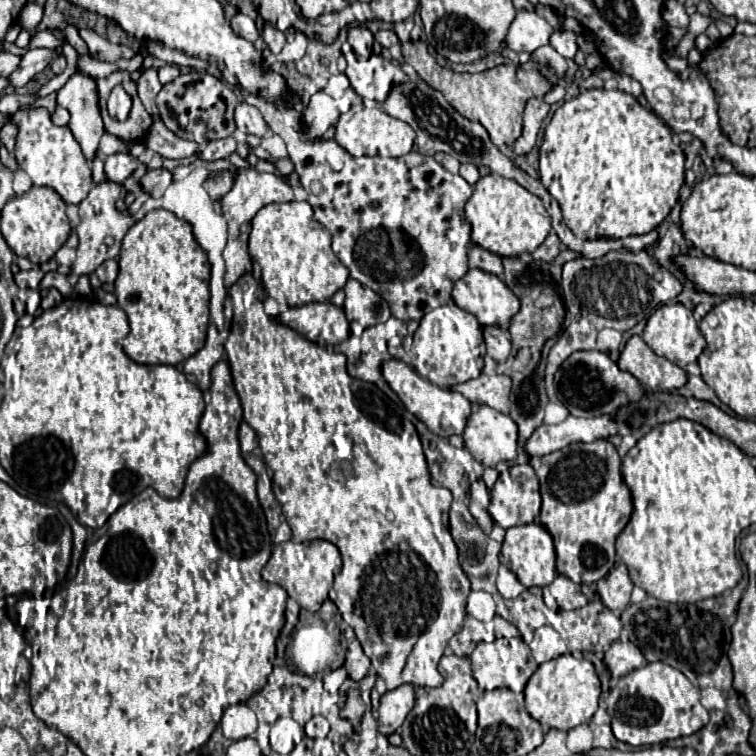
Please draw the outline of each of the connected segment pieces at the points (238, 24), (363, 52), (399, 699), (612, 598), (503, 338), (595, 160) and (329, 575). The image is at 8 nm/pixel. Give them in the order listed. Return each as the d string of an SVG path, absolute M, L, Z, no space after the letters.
M238 12L236 16L232 16L232 18L230 18L230 28L234 30L234 34L242 36L242 38L248 40L248 42L256 42L256 38L258 38L256 24L254 24L254 20L248 18L246 14L240 14L240 12Z
M352 26L348 30L348 44L354 48L358 56L368 58L372 54L372 42L374 42L374 36L366 26Z
M402 684L396 690L390 690L382 696L380 708L378 708L378 730L384 736L390 736L396 732L402 722L406 720L408 712L414 706L414 686L412 684Z
M620 560L612 566L612 570L596 586L598 586L596 592L606 608L624 610L630 604L630 594L634 586L632 586L626 566Z
M484 326L484 342L488 356L492 356L496 362L504 362L510 354L510 338L508 330L498 326Z
M592 88L582 92L580 96L564 102L560 108L556 108L550 124L544 130L544 140L540 146L540 182L546 186L546 190L552 194L552 198L560 204L562 216L566 226L582 240L594 240L594 238L626 238L632 234L648 234L650 230L654 230L674 208L674 204L678 202L678 194L680 188L684 184L684 152L678 144L672 142L672 134L670 128L664 124L664 120L660 116L656 116L652 110L646 110L644 106L638 104L638 100L632 94L620 92L620 90L604 90L604 88Z
M288 540L274 548L270 560L262 568L262 578L266 582L282 586L288 592L288 596L300 604L300 608L316 612L316 610L320 610L322 602L328 598L332 580L334 580L336 572L340 572L340 568L342 568L340 552L332 542L312 540L312 542L296 544L296 542Z

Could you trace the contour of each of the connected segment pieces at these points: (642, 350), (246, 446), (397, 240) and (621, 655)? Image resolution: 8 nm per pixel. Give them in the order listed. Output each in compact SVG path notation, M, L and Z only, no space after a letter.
M632 336L620 352L618 368L630 372L638 382L650 390L678 390L686 384L686 372L656 356L640 336Z
M242 422L242 424L240 424L238 440L240 440L240 450L242 450L242 454L248 454L248 452L252 452L252 450L258 446L256 432L254 432L246 422Z
M239 85L237 87L244 101L256 106L270 130L286 142L290 160L308 192L308 204L314 208L314 220L330 230L332 250L350 270L350 276L364 286L370 286L376 294L382 294L390 304L392 314L400 320L420 320L424 312L450 304L454 282L468 270L466 246L470 244L470 224L464 218L464 204L472 194L472 186L462 176L448 172L434 158L422 156L420 152L408 152L398 158L356 158L338 146L336 140L302 142L302 136L298 134L300 112L280 108L262 96L252 96Z
M616 640L606 650L604 664L610 670L612 680L616 682L618 678L622 678L624 674L628 674L630 670L636 670L636 668L644 666L646 658L642 658L642 652L632 642L620 642L620 640Z

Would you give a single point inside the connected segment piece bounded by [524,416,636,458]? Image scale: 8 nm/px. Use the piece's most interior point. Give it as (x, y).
(545, 439)

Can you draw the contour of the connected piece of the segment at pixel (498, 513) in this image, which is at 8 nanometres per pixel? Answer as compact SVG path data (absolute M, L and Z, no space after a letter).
M516 464L500 472L490 490L488 512L502 528L534 522L540 512L540 490L530 464Z

